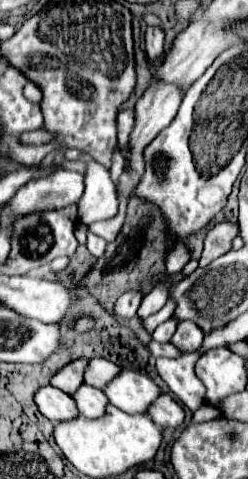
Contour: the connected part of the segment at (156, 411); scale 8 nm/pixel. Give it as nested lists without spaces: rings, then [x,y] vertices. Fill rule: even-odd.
[[[165,393],[149,407],[149,415],[159,427],[177,429],[185,421],[183,407],[171,395],[165,395]]]

